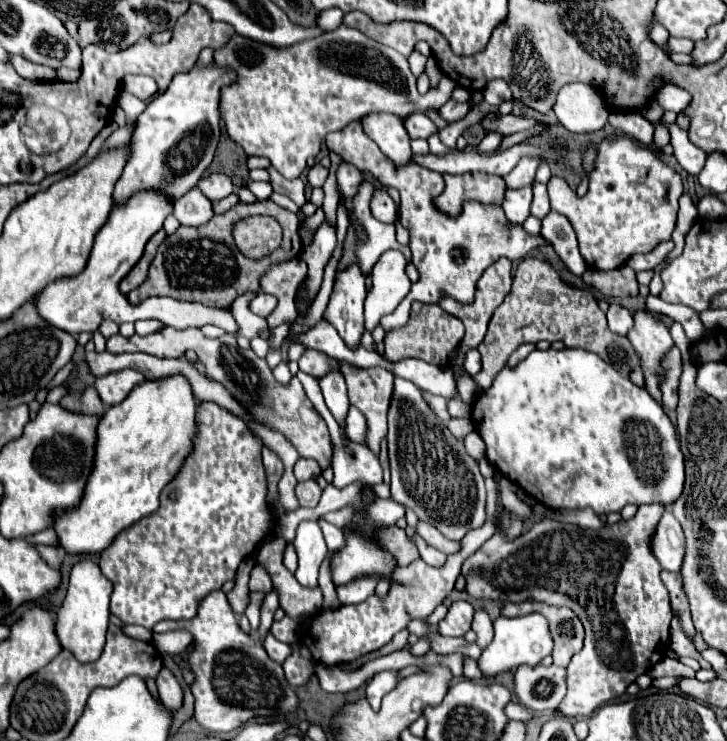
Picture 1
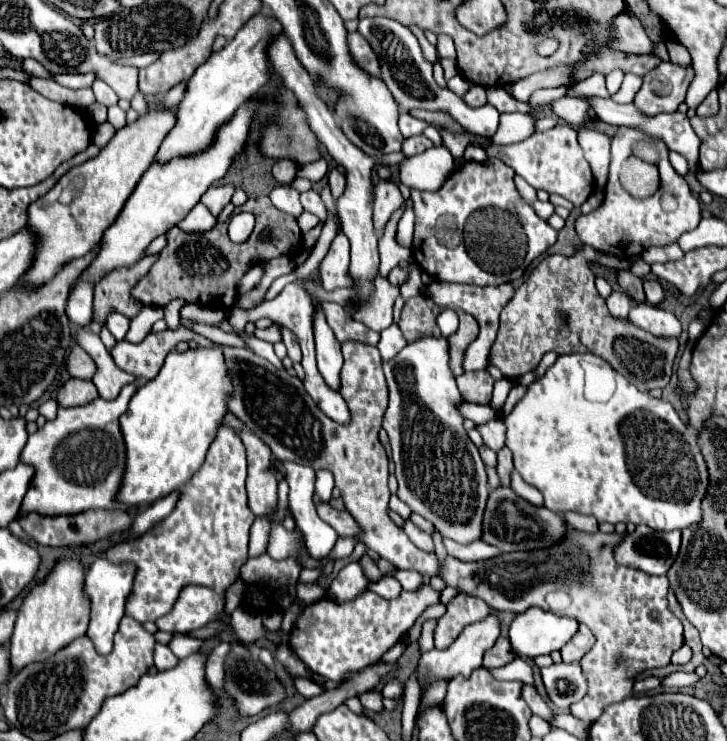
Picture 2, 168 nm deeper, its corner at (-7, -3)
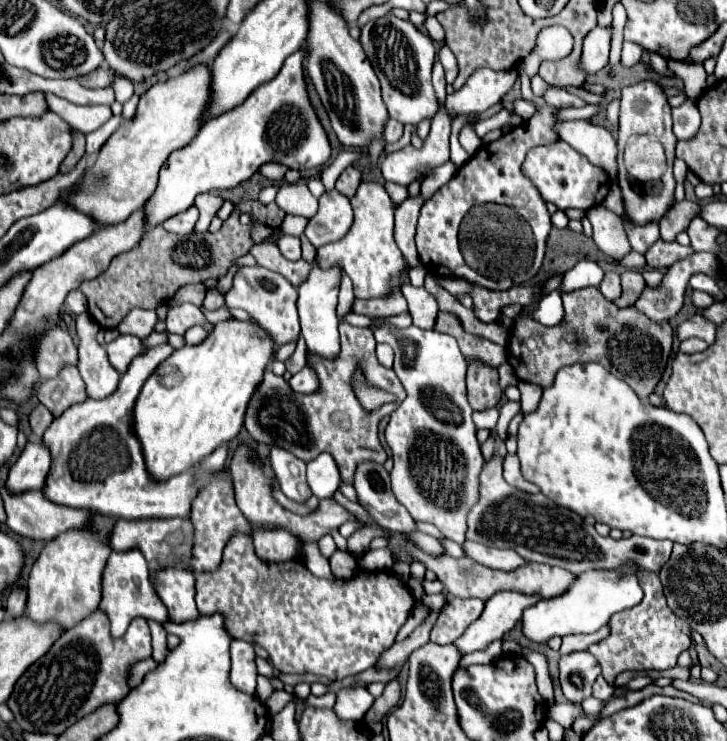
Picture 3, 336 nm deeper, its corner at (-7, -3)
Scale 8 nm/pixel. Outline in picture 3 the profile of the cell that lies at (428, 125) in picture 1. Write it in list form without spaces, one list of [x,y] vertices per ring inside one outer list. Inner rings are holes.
[[[389,119],[389,121],[385,123],[385,129],[383,129],[383,139],[385,139],[385,143],[395,143],[395,141],[401,139],[401,135],[403,135],[403,125],[397,123],[395,119]]]

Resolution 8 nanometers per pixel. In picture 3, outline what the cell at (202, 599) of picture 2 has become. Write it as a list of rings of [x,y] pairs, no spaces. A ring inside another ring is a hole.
[[[159,569],[151,571],[149,581],[157,591],[159,599],[171,613],[171,619],[177,623],[197,619],[197,605],[193,599],[193,575],[181,569]]]

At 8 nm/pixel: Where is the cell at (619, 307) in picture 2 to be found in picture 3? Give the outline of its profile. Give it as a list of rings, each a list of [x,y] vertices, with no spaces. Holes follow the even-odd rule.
[[[607,271],[601,285],[599,285],[599,291],[605,295],[605,299],[613,301],[621,295],[621,283],[619,283],[619,273],[615,271]]]

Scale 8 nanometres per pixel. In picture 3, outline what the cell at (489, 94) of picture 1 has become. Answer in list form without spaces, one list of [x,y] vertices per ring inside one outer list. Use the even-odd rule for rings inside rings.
[[[595,27],[585,37],[581,69],[585,69],[587,75],[595,75],[609,61],[609,49],[611,49],[611,29]]]

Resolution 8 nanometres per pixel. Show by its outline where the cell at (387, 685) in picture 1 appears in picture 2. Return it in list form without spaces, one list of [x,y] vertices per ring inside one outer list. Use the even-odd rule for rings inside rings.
[[[377,689],[367,691],[367,693],[361,693],[359,699],[361,699],[361,705],[363,705],[365,709],[371,709],[371,711],[375,711],[375,713],[383,713],[383,711],[385,711],[385,707],[383,707],[383,695],[381,695],[381,691],[377,691]]]

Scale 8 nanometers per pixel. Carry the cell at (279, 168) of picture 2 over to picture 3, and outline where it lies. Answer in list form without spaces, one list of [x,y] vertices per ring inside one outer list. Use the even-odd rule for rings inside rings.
[[[267,163],[267,165],[261,167],[259,171],[261,171],[261,175],[267,175],[269,181],[283,181],[283,175],[285,175],[287,167],[281,167],[279,163],[277,163],[277,165],[275,165],[275,163]]]

